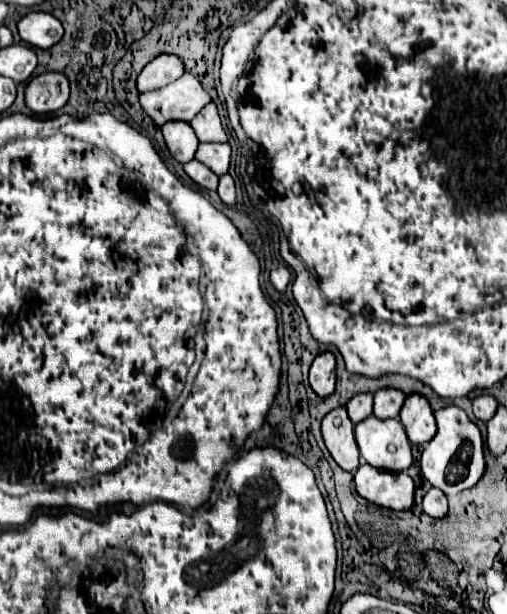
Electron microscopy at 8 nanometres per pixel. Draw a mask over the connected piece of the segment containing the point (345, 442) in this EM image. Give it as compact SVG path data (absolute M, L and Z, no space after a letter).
M344 408L332 410L322 420L322 436L328 452L342 470L356 472L360 466L360 452L354 440L354 424L348 420Z

